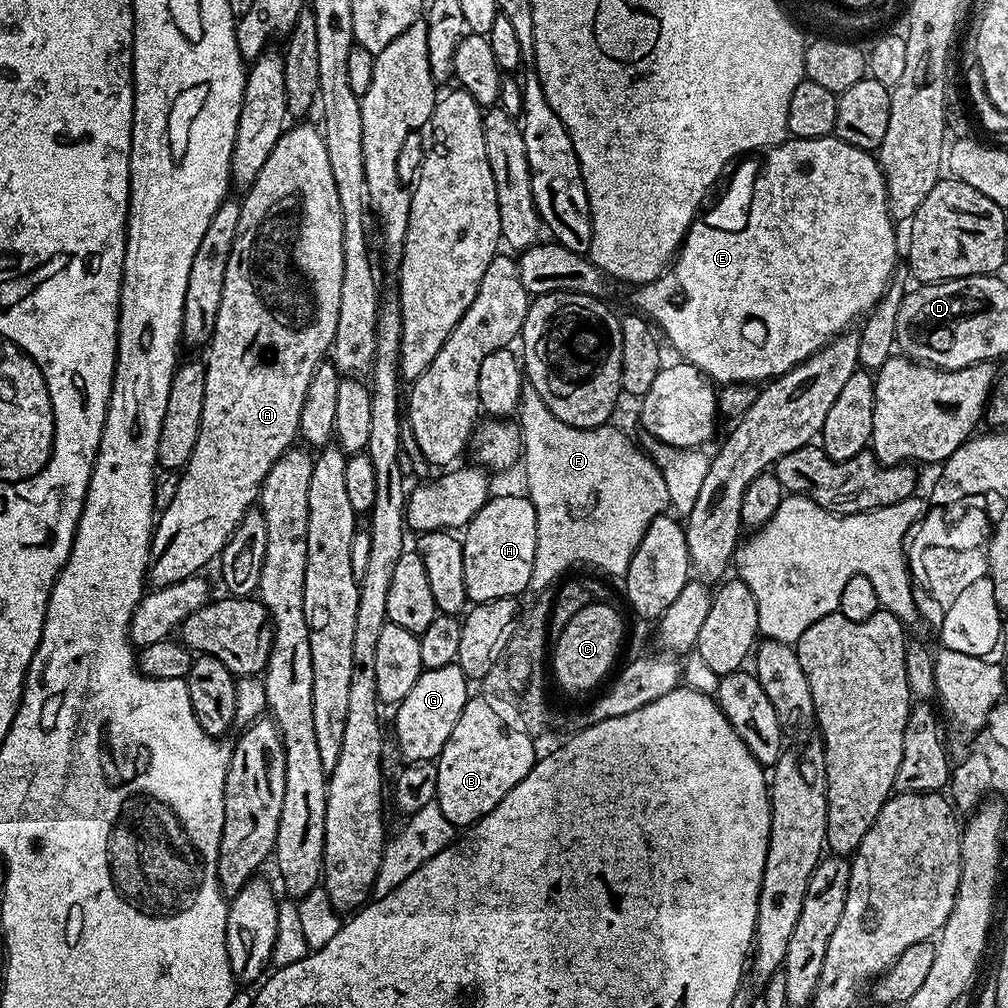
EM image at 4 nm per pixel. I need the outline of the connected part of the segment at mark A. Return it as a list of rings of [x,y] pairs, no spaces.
[[[297,123],[292,126],[296,128],[289,127],[281,134],[278,146],[274,146],[274,150],[270,150],[270,158],[266,158],[266,166],[258,170],[258,178],[254,178],[252,185],[243,193],[238,234],[234,238],[234,250],[230,250],[230,262],[226,262],[226,282],[222,282],[222,306],[218,306],[218,322],[206,348],[206,398],[202,402],[198,442],[194,446],[194,454],[190,454],[190,462],[182,469],[178,494],[174,494],[170,506],[166,506],[159,513],[152,534],[152,553],[148,559],[146,577],[152,588],[165,588],[174,582],[182,582],[186,578],[203,573],[203,568],[219,557],[230,534],[234,534],[238,522],[242,522],[249,508],[259,501],[260,487],[266,474],[270,474],[270,466],[274,466],[281,454],[293,447],[300,431],[300,415],[302,402],[306,402],[306,386],[310,386],[314,370],[319,364],[325,363],[334,342],[334,334],[338,330],[338,302],[342,299],[342,205],[338,203],[338,186],[334,186],[334,173],[330,170],[330,157],[326,155],[323,131],[317,125],[315,128],[308,123]]]

